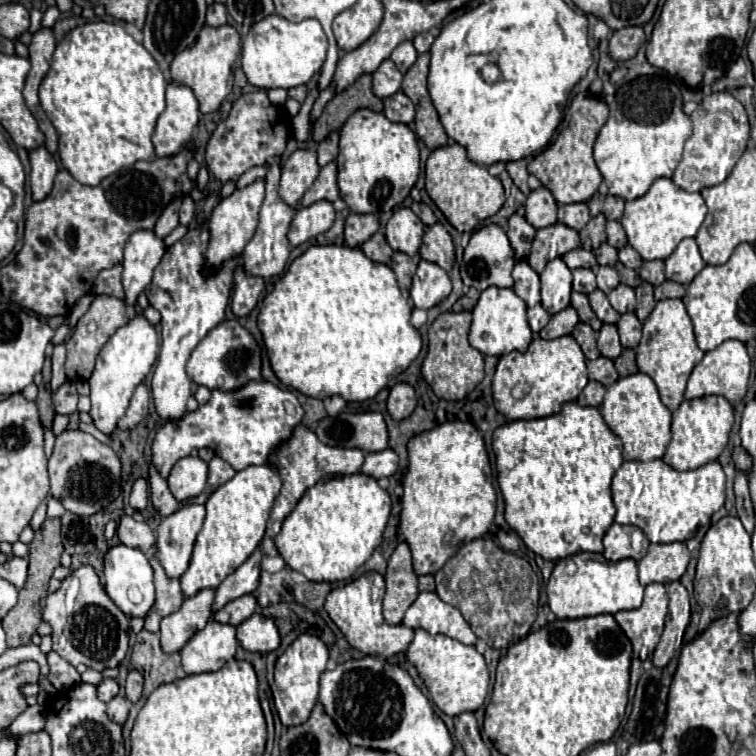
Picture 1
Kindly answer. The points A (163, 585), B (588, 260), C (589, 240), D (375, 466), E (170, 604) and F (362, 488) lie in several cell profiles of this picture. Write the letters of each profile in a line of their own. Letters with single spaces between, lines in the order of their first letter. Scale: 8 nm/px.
A E
B
C
D
F

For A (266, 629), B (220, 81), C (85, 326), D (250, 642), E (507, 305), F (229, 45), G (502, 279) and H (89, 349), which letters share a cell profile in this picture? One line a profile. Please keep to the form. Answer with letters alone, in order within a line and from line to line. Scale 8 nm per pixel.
A D
B F
C H
E
G

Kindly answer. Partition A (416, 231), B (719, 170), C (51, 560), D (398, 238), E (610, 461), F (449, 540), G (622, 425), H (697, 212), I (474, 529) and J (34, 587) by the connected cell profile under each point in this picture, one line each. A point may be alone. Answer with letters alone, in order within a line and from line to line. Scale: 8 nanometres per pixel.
A D
B
C J
E
F I
G
H

